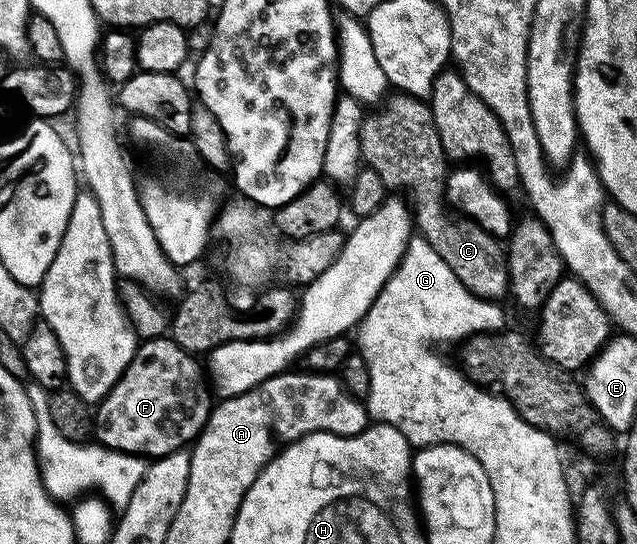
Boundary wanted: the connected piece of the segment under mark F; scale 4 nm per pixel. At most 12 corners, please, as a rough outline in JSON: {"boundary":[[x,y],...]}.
{"boundary":[[172,337],[142,341],[95,406],[109,450],[188,447],[215,405]]}

